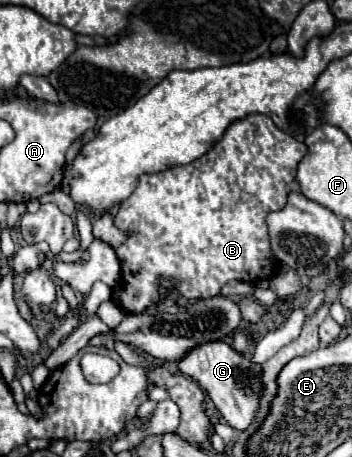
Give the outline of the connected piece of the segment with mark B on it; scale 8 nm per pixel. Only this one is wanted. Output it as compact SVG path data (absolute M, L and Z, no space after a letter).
M248 115L234 121L224 137L204 157L188 165L174 165L160 173L146 173L140 177L134 193L120 205L114 223L120 229L132 229L136 235L128 237L124 245L116 249L122 265L122 279L114 287L114 299L128 313L142 313L150 309L158 299L158 275L164 279L180 279L176 291L188 299L208 299L220 293L220 287L232 279L256 283L274 275L274 259L270 253L270 241L264 217L270 211L278 211L286 203L290 191L298 191L296 167L306 155L306 145L274 127L266 115Z

